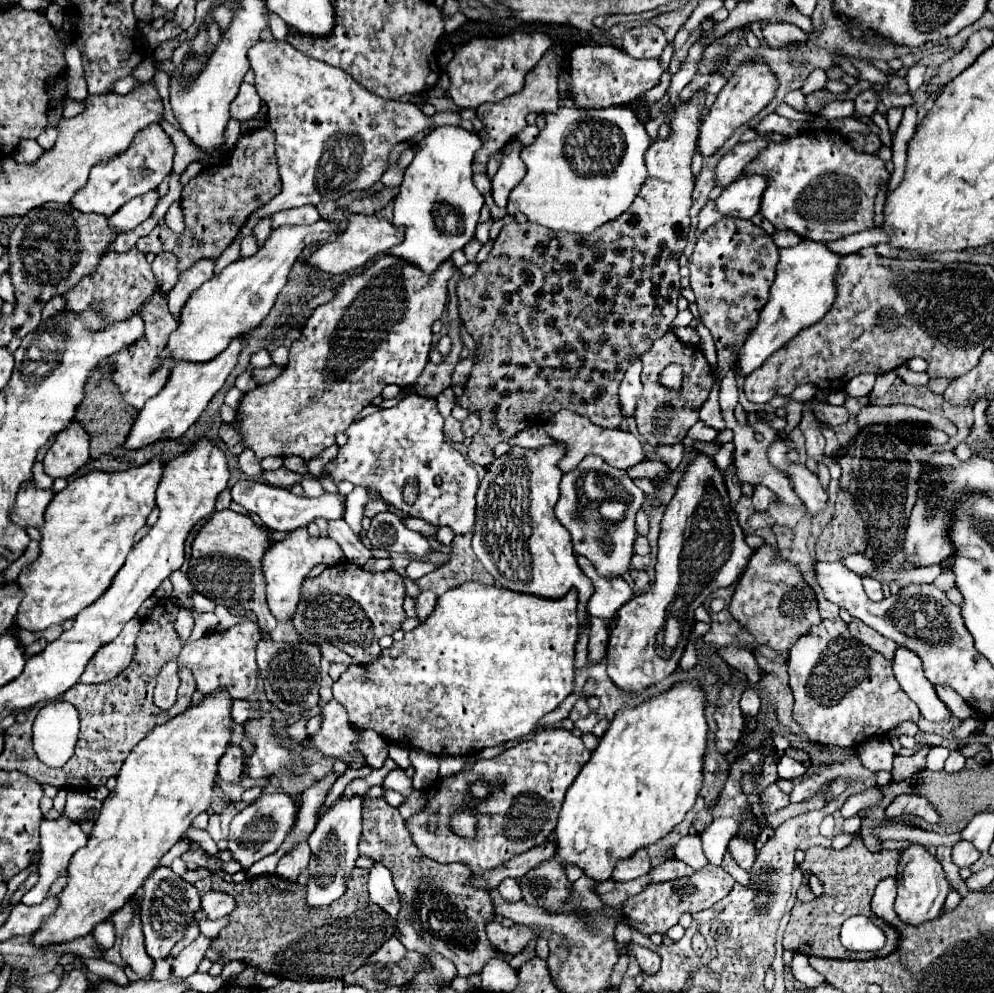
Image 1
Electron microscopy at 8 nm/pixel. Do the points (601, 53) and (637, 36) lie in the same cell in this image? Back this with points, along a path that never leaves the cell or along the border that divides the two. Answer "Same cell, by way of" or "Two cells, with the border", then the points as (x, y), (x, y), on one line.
Two cells, with the border (618, 43), (620, 47), (625, 52), (627, 52), (629, 56), (633, 56), (633, 58), (655, 59), (659, 57)

